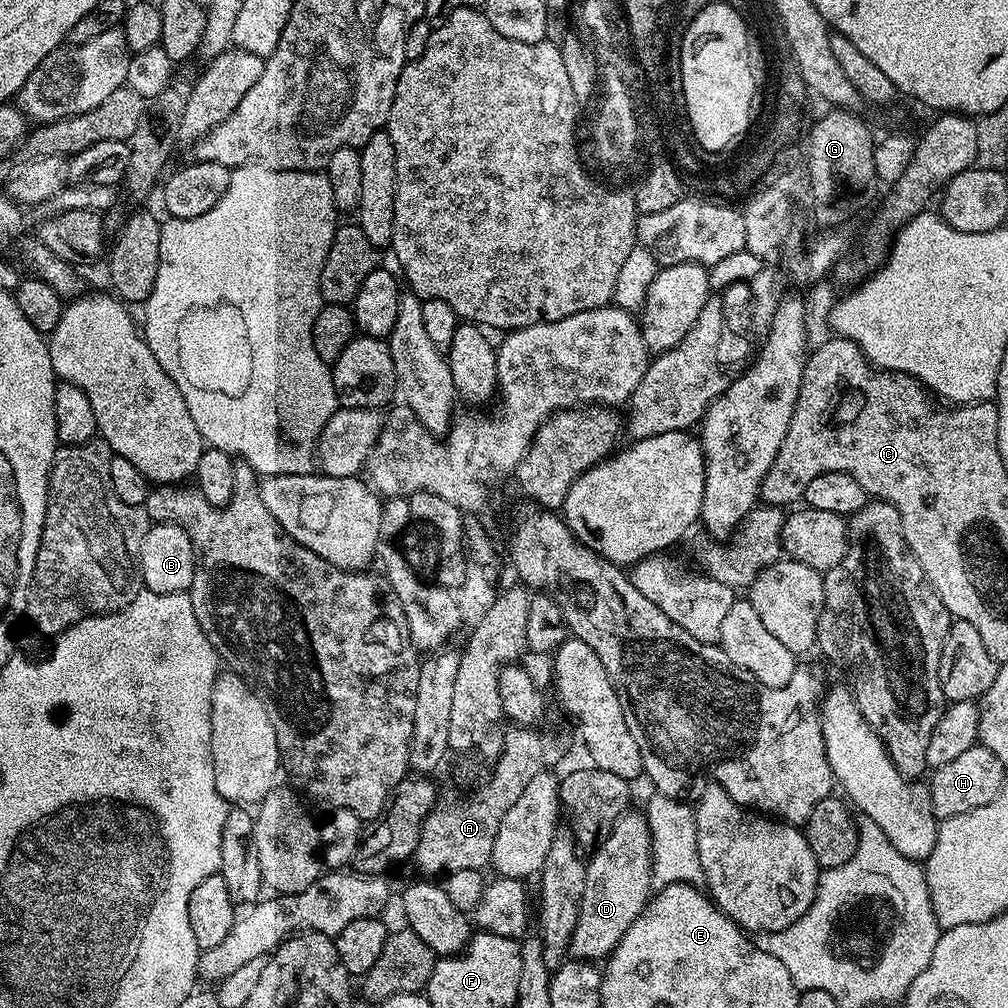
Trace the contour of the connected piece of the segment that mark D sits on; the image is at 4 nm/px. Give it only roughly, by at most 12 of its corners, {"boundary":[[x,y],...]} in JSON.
{"boundary":[[625,812],[586,864],[569,953],[611,956],[653,895],[647,815]]}

